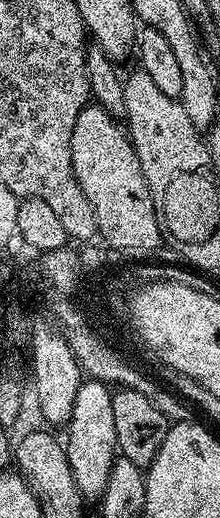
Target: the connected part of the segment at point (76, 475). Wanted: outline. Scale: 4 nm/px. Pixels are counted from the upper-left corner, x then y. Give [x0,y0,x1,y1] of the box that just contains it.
[65,381,117,500]

